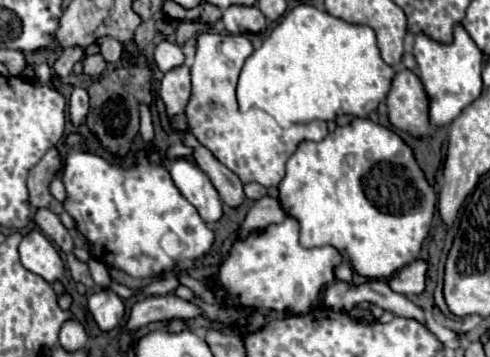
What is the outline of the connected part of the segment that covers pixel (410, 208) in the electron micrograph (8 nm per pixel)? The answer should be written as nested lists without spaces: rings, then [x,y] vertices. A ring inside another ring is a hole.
[[[356,118],[352,124],[336,128],[322,142],[302,142],[286,162],[286,174],[278,184],[280,206],[300,222],[300,244],[306,248],[334,246],[346,252],[358,274],[370,278],[390,278],[406,264],[414,262],[434,216],[436,194],[418,168],[412,150],[402,138],[376,122]],[[352,156],[352,164],[346,160]]]

